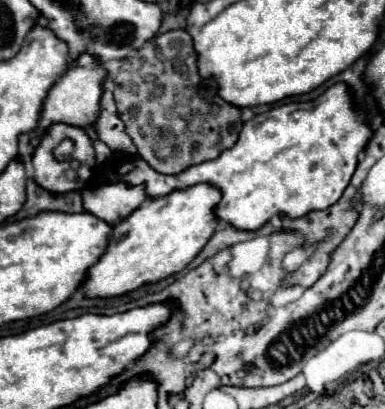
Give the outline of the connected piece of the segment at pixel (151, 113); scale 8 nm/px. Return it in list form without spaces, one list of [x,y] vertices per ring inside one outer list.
[[[170,30],[170,32],[158,34],[156,38],[148,40],[142,48],[138,48],[136,52],[132,52],[132,54],[124,60],[124,64],[120,66],[120,70],[118,70],[116,78],[114,78],[114,100],[116,100],[116,108],[118,108],[118,118],[126,124],[126,132],[128,132],[128,136],[134,140],[134,144],[136,144],[136,148],[138,148],[138,156],[140,156],[142,160],[146,160],[146,162],[148,162],[156,172],[160,172],[160,174],[178,174],[178,172],[182,172],[182,170],[186,170],[186,168],[190,168],[190,166],[194,166],[194,164],[202,164],[202,162],[206,162],[206,160],[218,158],[226,148],[232,148],[232,146],[236,144],[238,134],[240,134],[240,128],[242,128],[242,124],[244,124],[242,118],[240,118],[242,108],[238,108],[238,106],[234,106],[234,104],[228,104],[228,102],[224,102],[220,96],[216,96],[218,84],[216,84],[214,80],[204,80],[204,78],[200,76],[196,60],[198,60],[198,54],[196,54],[196,50],[194,50],[192,36],[190,36],[186,30]]]

